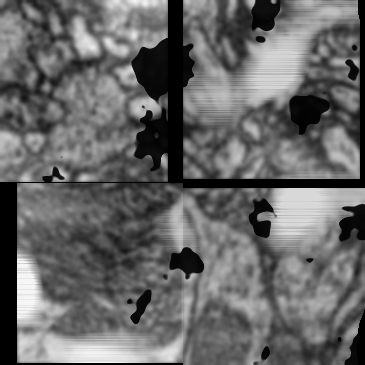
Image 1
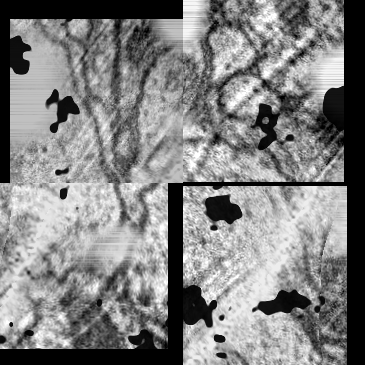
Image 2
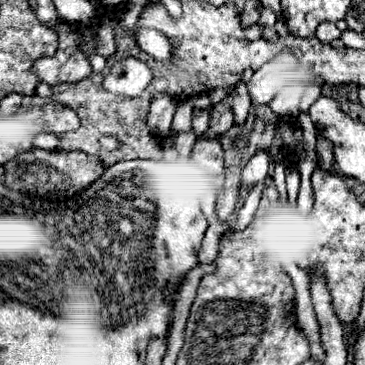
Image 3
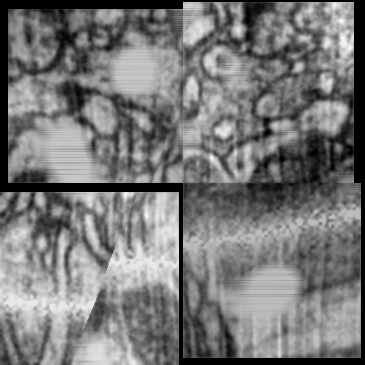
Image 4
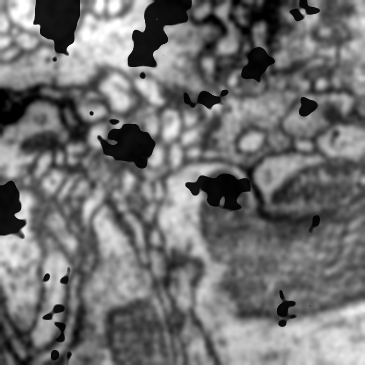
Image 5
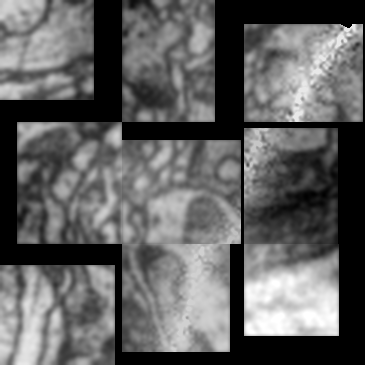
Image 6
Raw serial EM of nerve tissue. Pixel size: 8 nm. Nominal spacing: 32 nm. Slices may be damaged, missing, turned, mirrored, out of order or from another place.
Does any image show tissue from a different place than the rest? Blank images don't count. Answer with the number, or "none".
2

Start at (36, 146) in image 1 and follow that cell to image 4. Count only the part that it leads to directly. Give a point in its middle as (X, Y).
(280, 125)

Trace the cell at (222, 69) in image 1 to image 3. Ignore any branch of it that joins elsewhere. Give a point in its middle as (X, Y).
(221, 120)

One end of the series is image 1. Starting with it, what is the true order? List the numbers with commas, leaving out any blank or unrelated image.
1, 3, 4, 5, 6

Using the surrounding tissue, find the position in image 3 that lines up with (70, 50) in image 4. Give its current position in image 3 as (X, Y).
(278, 20)

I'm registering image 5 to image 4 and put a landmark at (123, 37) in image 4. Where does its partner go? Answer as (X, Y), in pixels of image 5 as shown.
(138, 6)

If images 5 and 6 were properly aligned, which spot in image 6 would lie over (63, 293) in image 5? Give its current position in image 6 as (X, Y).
(41, 325)

